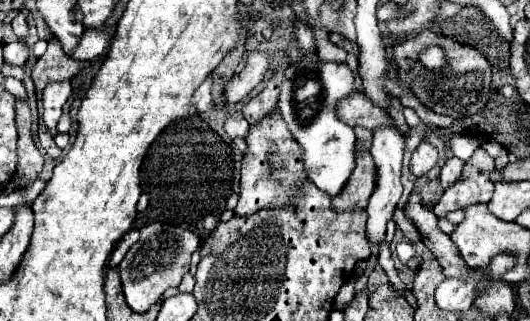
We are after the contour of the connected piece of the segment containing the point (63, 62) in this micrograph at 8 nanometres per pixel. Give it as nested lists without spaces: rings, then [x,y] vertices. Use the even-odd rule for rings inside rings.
[[[56,38],[48,40],[48,50],[44,56],[38,58],[36,66],[32,68],[32,80],[36,84],[36,94],[42,96],[42,90],[50,84],[50,82],[62,82],[62,80],[70,80],[72,76],[76,76],[82,68],[89,65],[95,65],[103,61],[103,56],[94,60],[78,61],[72,60],[70,56],[64,54],[60,42]]]

